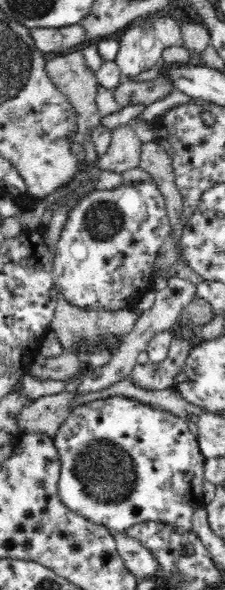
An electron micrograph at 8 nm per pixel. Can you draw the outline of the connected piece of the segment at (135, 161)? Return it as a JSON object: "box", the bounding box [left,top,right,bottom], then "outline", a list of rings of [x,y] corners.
{"box":[94,123,143,174],"outline":[[[128,123],[111,130],[110,135],[108,151],[96,160],[94,167],[99,171],[109,170],[119,174],[140,165],[143,143]]]}

